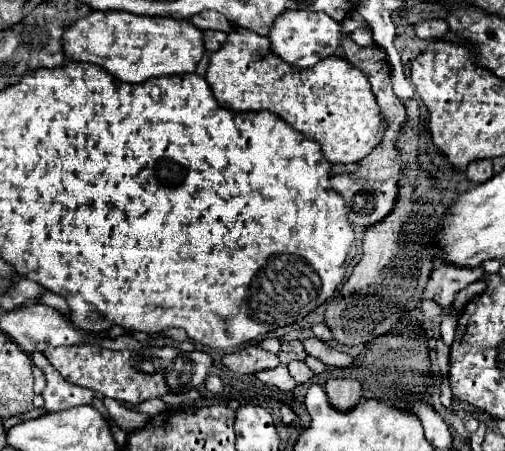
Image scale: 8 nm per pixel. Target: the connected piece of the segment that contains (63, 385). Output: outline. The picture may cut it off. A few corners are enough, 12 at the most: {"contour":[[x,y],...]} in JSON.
{"contour":[[41,352],[31,360],[43,370],[45,412],[93,404],[89,388],[59,376]]}

